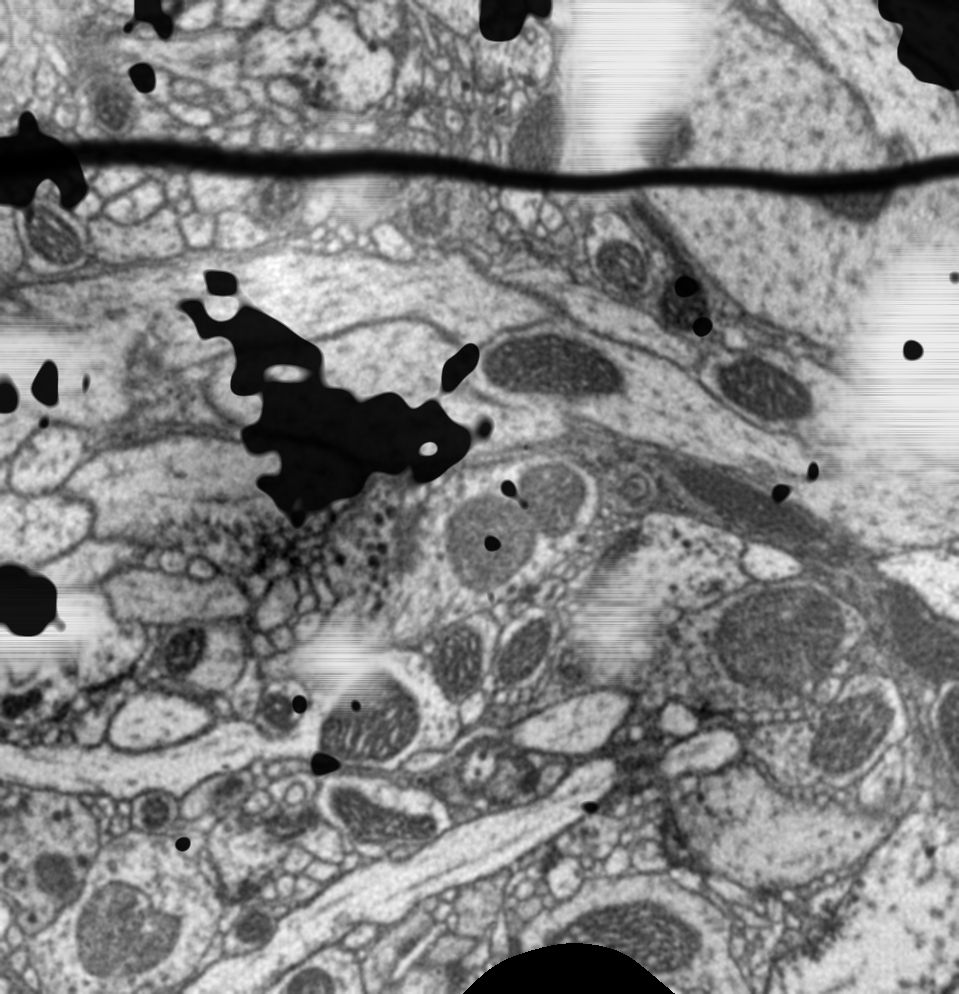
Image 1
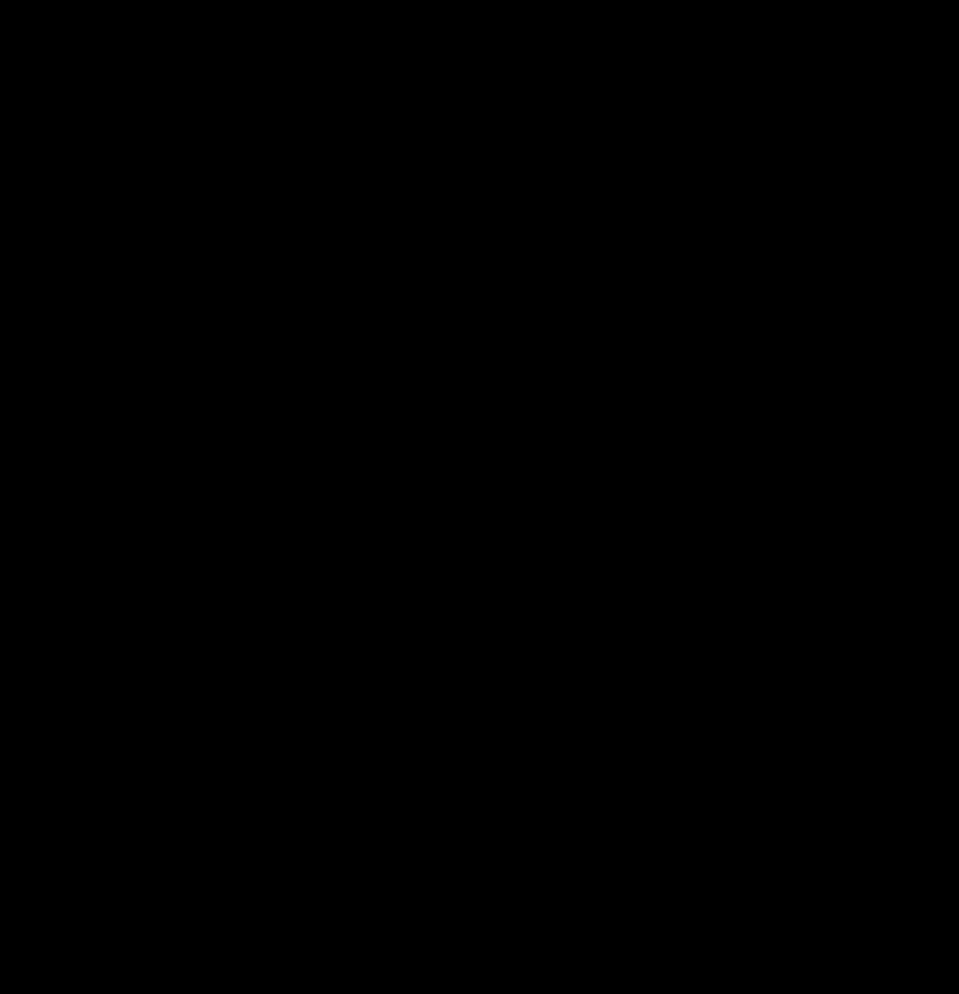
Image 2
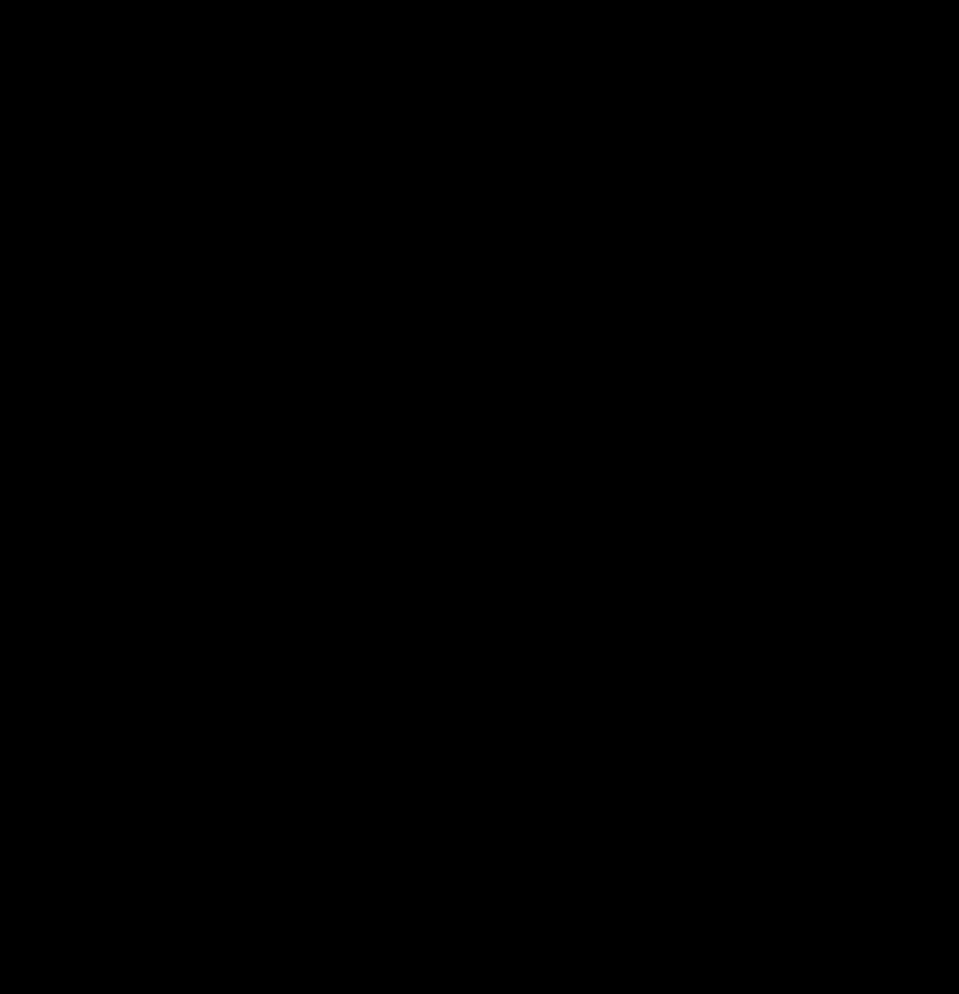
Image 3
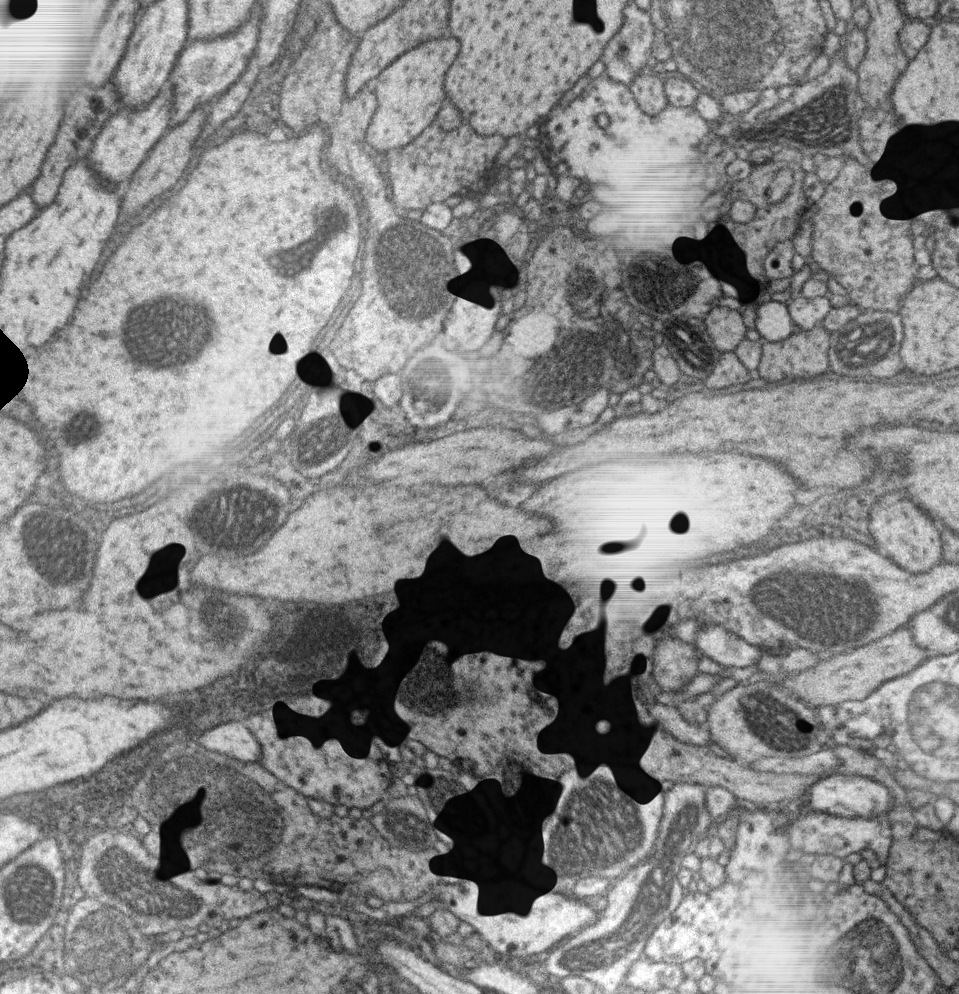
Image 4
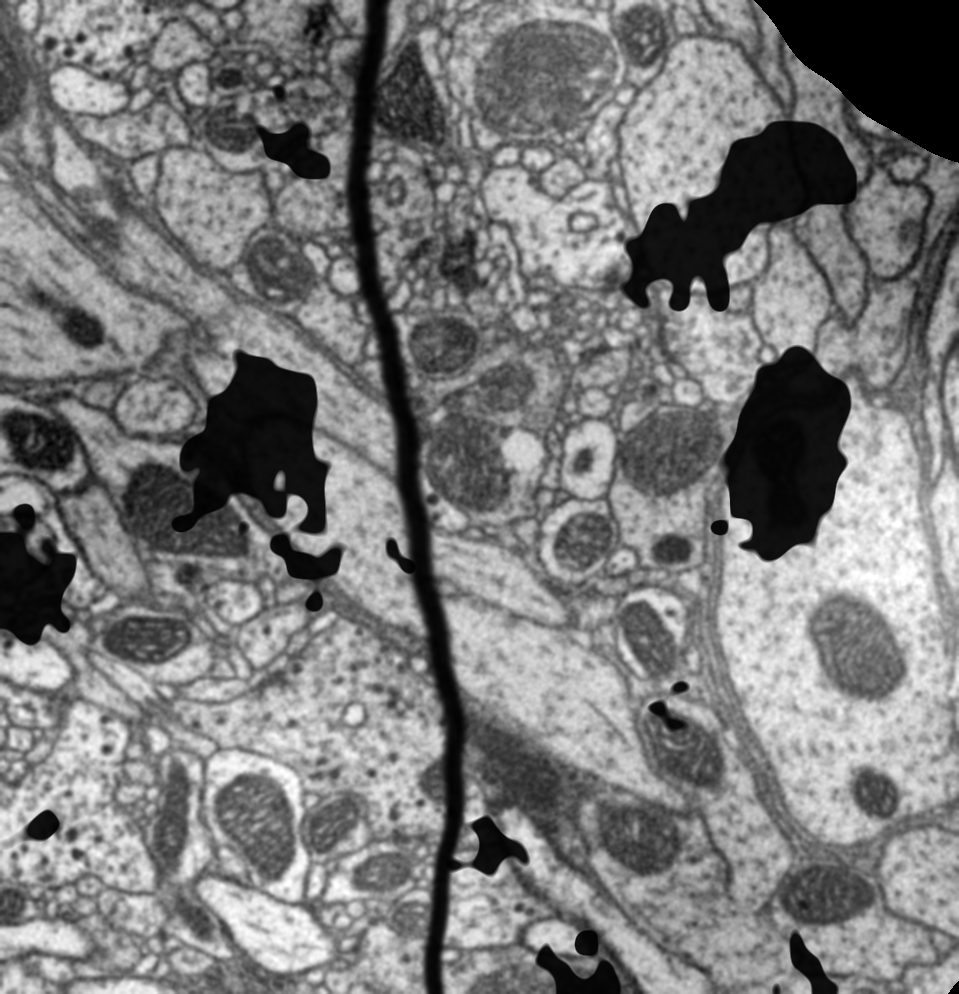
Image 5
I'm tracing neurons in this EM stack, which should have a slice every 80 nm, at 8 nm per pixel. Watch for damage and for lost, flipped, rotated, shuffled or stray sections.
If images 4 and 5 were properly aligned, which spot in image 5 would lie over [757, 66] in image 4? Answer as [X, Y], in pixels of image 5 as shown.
[490, 89]

